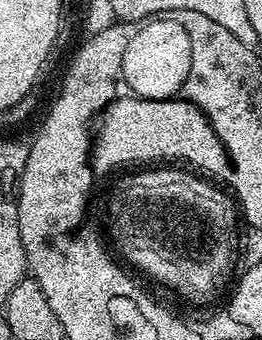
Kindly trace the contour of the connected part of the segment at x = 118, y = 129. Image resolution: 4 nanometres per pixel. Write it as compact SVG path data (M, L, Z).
M135 95L124 96L114 99L103 112L101 121L104 119L101 127L99 124L90 156L95 176L106 175L124 165L132 167L163 161L182 163L184 160L219 184L236 183L228 151L199 106L182 97L148 100Z

